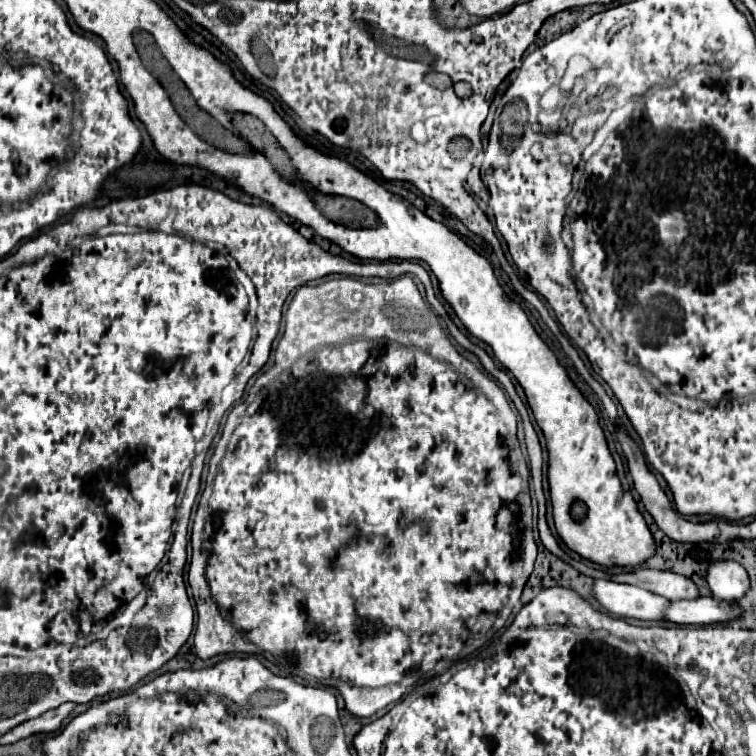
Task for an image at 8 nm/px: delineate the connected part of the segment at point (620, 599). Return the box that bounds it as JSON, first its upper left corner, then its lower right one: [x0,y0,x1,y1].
[591,579,667,621]

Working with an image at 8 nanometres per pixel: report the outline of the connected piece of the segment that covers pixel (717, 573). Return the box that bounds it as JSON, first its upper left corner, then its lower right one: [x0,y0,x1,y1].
[707,561,749,601]

